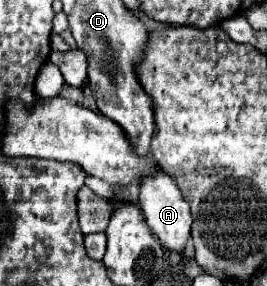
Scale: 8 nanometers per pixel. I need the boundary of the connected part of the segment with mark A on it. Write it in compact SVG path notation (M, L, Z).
M157 170L151 178L141 180L141 188L139 188L139 208L145 216L147 226L151 228L153 234L157 234L157 238L161 240L163 246L171 248L171 250L183 250L185 242L189 238L189 230L191 230L191 210L189 204L185 202L177 182L173 180L173 176L169 176L165 170Z

